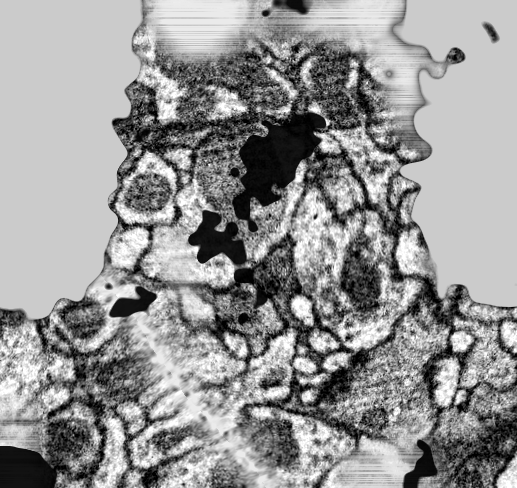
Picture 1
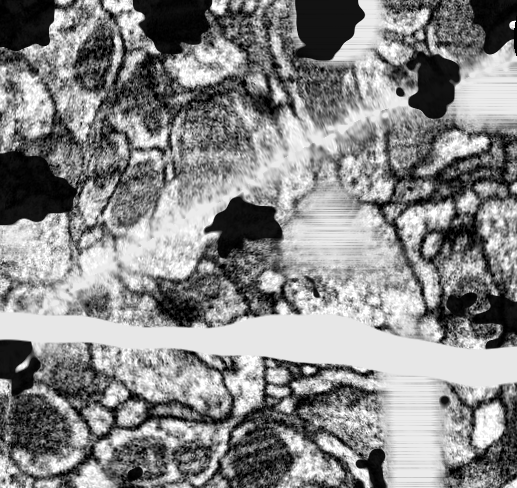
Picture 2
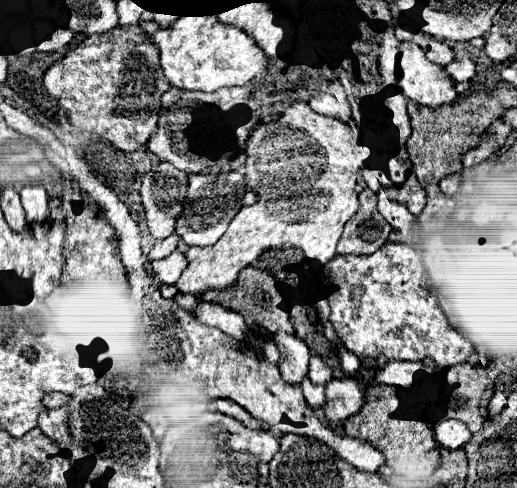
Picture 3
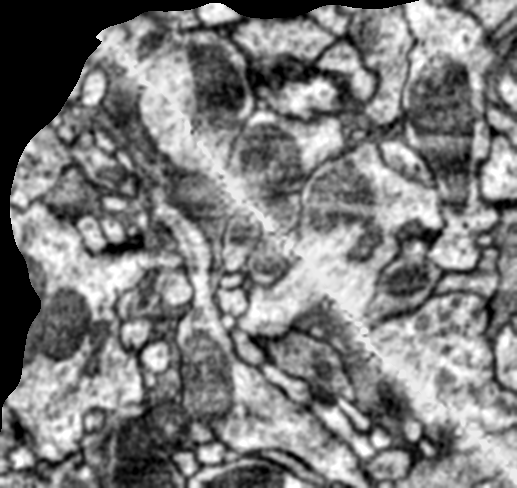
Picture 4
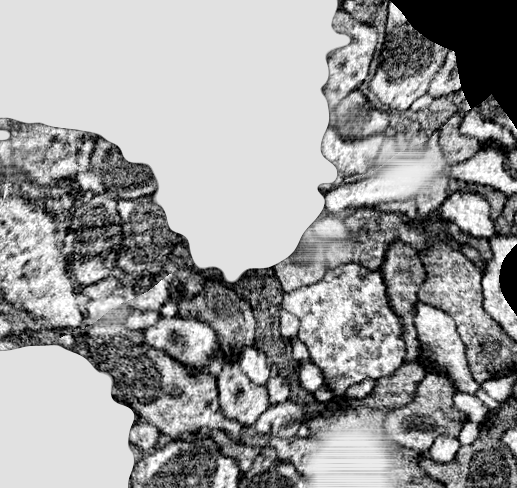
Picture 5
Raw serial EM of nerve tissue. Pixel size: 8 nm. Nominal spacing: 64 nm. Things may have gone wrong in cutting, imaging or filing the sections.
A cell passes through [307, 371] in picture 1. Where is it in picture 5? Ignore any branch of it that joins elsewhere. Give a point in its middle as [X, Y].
[278, 389]

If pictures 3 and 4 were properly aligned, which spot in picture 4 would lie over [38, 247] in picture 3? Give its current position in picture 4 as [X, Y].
[114, 261]

